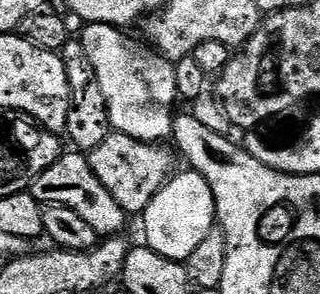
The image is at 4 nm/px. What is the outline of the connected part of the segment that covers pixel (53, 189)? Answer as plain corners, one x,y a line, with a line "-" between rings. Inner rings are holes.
80,151
61,152
60,157
38,179
34,179
30,186
30,191
39,205
57,205
58,207
70,207
70,211
75,211
77,215
82,215
90,227
94,227
97,238
114,237
123,234
124,220
126,214
122,207
118,207
118,199
102,187
102,179
94,175
90,167
87,156

